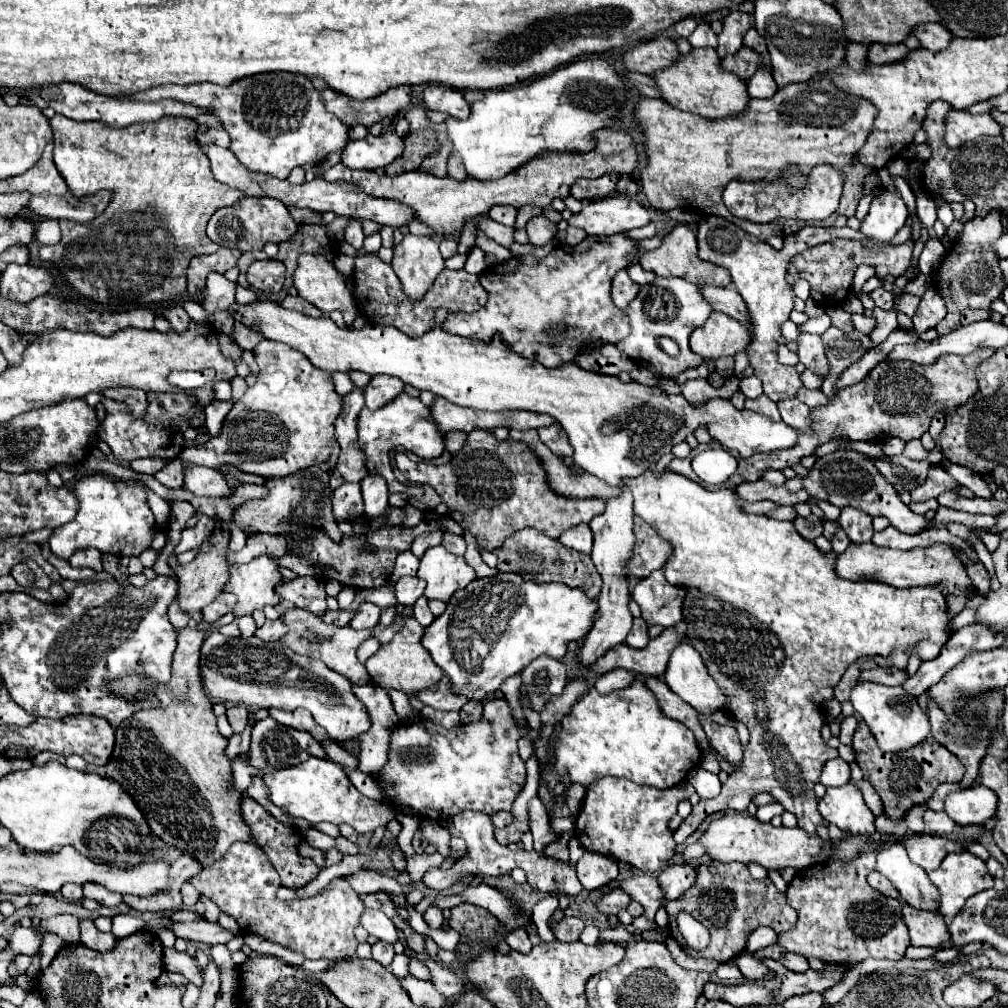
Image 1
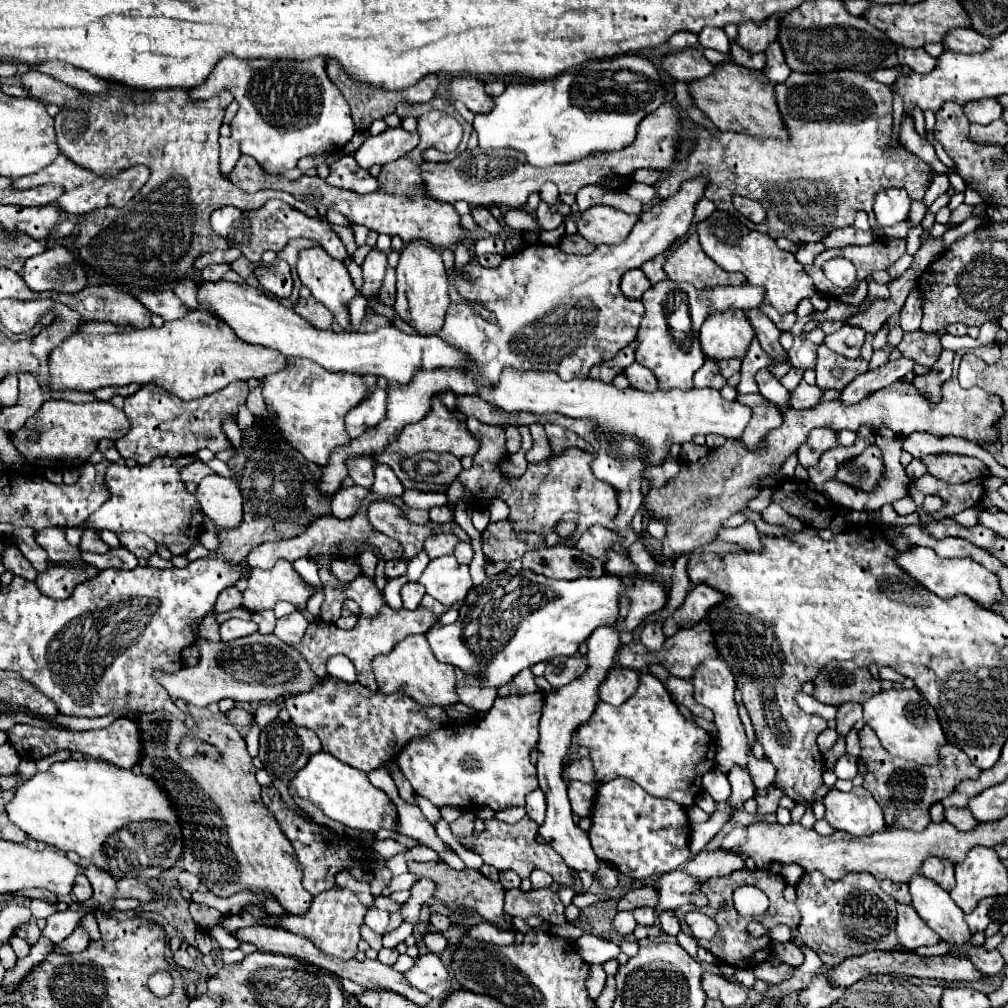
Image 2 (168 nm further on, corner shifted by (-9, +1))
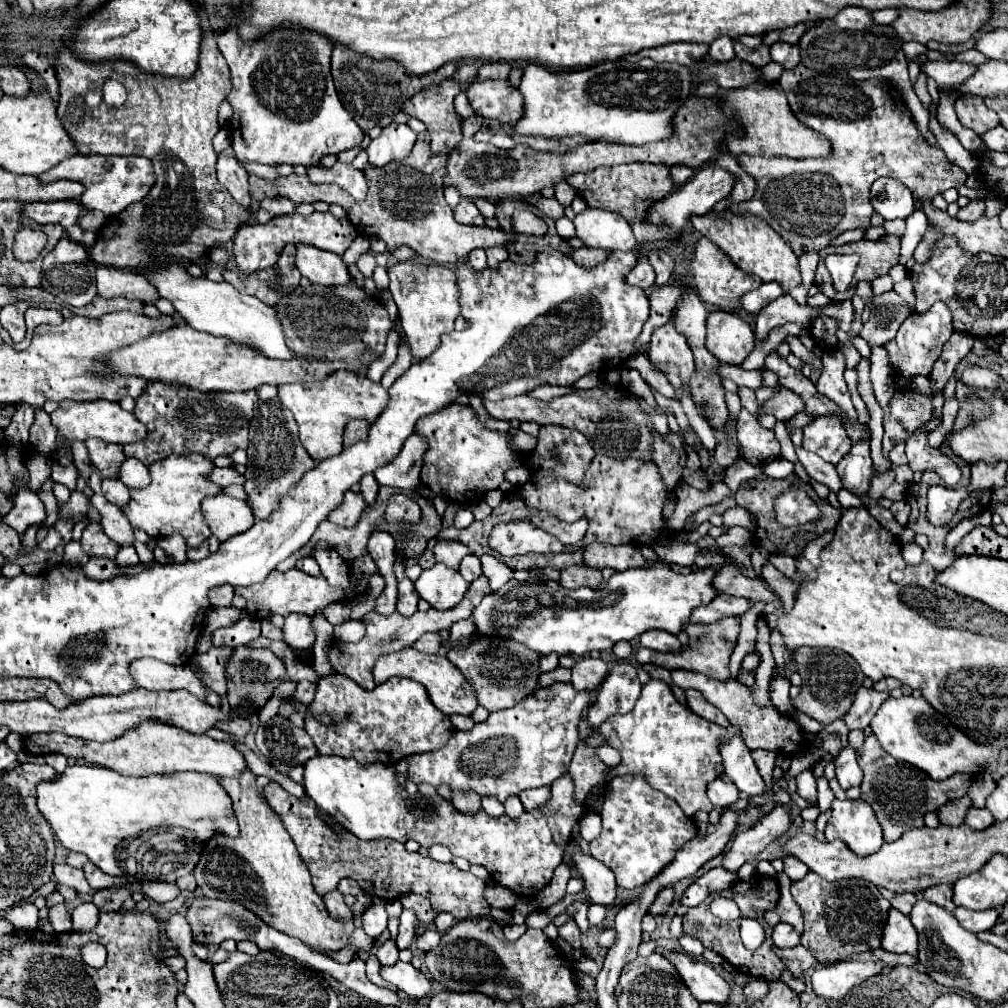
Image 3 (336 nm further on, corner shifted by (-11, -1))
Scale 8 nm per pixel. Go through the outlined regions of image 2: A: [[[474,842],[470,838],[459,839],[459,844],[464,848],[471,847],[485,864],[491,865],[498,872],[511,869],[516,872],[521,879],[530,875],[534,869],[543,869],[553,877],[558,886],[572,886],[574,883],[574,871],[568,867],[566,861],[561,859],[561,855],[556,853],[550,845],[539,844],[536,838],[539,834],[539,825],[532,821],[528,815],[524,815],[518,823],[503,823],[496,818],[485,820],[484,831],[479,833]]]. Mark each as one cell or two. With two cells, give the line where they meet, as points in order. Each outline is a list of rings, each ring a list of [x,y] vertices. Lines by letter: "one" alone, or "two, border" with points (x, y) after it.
A: one

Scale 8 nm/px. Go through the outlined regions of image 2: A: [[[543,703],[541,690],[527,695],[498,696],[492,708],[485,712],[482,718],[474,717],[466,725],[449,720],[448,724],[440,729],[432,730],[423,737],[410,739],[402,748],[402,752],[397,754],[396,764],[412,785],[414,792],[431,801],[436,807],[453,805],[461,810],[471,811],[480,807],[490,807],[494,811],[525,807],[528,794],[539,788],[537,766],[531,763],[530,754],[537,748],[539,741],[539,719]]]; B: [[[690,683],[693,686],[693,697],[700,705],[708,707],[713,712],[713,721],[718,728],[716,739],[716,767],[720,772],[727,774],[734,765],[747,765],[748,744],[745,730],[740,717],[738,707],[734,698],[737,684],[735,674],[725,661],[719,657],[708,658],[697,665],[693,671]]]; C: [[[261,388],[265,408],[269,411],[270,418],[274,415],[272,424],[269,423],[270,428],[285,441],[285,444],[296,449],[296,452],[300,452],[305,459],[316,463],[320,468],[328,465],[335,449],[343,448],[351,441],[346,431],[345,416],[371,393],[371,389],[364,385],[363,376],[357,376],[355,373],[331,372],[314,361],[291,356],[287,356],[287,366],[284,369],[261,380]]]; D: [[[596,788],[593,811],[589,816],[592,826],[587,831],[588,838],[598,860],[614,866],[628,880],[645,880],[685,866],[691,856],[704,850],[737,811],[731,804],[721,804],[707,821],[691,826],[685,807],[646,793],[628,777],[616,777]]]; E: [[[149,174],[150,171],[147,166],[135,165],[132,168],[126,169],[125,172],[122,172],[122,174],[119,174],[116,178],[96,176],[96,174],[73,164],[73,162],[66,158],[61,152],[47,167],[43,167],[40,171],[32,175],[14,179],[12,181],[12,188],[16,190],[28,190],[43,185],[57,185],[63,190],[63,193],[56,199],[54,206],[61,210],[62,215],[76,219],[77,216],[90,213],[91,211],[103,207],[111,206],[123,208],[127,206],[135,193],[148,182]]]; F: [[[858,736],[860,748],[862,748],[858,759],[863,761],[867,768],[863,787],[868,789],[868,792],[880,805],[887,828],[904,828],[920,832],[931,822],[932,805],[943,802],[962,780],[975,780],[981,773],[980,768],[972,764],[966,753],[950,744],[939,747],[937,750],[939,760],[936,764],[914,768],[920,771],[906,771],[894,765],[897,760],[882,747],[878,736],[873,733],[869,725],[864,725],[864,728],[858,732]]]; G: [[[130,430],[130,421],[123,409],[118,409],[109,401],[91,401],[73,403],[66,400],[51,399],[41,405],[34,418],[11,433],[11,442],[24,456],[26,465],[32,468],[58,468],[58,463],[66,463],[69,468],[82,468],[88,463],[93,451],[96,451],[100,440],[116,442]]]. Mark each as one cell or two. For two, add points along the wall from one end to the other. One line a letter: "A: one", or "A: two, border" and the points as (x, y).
A: one
B: one
C: one
D: two, border (691, 826), (688, 836), (688, 848), (691, 855)
E: one
F: one
G: one

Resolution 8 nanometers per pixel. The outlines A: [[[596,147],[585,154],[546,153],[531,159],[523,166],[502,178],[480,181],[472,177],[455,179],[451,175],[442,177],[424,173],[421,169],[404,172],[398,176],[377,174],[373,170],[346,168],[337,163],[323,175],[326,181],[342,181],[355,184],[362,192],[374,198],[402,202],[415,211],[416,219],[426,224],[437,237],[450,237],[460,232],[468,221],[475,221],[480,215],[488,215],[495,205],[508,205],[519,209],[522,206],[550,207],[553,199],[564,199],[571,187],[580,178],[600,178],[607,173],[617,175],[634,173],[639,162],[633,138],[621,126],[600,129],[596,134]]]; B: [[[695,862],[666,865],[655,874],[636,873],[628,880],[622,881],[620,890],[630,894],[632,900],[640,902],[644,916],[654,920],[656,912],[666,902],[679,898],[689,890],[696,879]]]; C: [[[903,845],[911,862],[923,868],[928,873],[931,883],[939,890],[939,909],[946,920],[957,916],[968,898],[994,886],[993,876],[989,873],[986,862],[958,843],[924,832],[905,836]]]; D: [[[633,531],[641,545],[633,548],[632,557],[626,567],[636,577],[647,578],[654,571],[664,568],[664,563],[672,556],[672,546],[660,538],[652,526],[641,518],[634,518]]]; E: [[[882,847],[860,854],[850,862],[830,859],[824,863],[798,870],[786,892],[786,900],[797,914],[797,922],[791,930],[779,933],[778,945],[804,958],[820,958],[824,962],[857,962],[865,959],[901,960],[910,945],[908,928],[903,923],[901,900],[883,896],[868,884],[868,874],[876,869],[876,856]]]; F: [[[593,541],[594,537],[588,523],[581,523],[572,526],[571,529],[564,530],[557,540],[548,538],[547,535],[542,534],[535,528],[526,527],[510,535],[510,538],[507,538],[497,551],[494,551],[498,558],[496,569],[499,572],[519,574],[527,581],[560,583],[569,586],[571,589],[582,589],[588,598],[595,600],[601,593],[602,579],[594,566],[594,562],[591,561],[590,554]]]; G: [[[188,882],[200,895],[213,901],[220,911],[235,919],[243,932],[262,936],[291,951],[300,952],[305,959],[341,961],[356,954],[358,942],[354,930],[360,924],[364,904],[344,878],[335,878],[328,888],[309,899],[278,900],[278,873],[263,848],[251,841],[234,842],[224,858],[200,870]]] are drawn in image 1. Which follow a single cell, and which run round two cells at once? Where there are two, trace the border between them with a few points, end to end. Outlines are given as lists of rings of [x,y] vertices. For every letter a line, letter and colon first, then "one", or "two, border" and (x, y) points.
A: one
B: two, border (656, 875), (659, 887), (663, 892), (662, 900), (664, 902)
C: two, border (963, 848), (949, 853), (940, 862), (938, 867), (928, 873)
D: one
E: one
F: two, border (557, 539), (567, 547), (577, 549), (589, 555)
G: one

